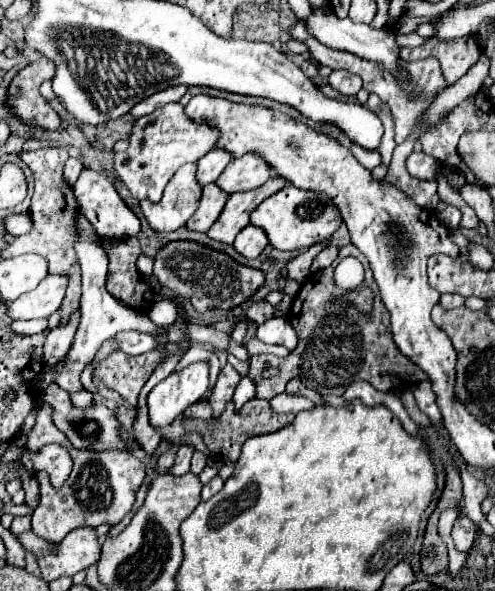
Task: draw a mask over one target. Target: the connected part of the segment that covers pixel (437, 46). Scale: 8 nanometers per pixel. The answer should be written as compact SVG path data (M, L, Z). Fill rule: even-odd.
M455 39L455 41L427 41L419 47L403 47L403 61L419 61L425 57L437 57L441 63L441 71L445 81L453 85L459 77L467 73L467 69L479 59L479 49L475 39Z

